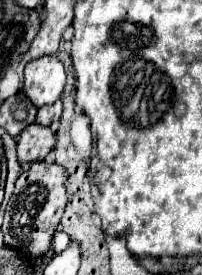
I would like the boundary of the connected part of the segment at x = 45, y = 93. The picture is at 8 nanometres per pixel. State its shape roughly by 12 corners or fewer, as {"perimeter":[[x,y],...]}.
{"perimeter":[[56,55],[24,69],[24,93],[36,107],[54,103],[64,89]]}

